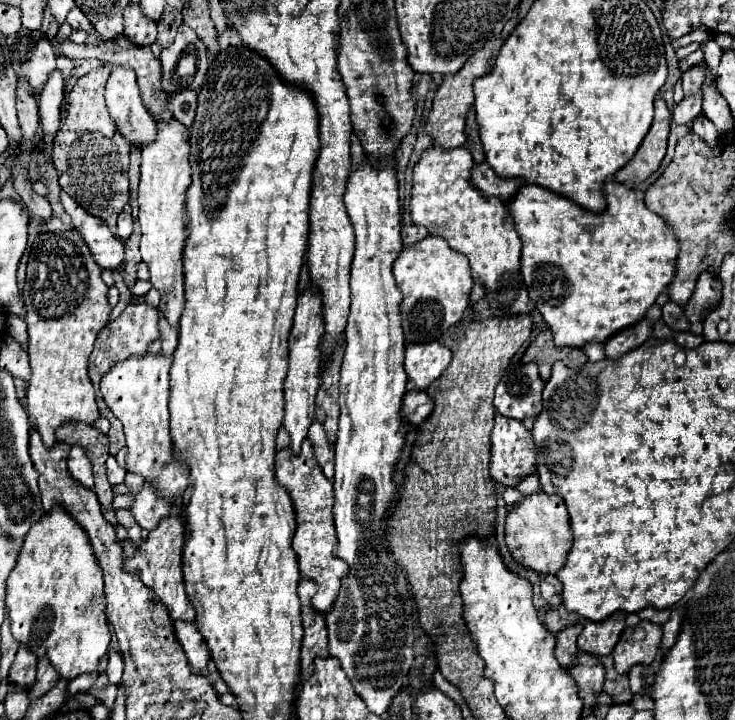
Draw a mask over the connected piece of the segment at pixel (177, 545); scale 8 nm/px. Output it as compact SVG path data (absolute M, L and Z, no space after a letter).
M173 502L171 514L165 516L157 528L153 528L147 536L147 540L143 540L143 544L139 546L137 554L129 560L123 562L123 566L133 566L133 572L137 572L143 580L145 586L149 586L153 590L155 600L163 602L169 610L171 620L185 620L185 622L193 622L195 620L195 608L187 598L185 592L185 584L183 584L183 564L181 564L181 556L183 556L183 540L185 540L185 526L183 526L183 514L179 504Z

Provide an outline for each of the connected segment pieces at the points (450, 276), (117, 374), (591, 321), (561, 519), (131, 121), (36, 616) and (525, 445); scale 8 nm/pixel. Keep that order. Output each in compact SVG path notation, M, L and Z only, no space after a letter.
M427 236L427 240L403 248L393 264L393 274L403 294L401 322L407 344L439 340L447 328L461 320L465 308L469 306L469 294L473 288L469 260L451 250L443 238Z
M149 354L143 356L129 356L127 360L115 364L101 380L101 396L107 408L121 420L125 432L125 446L127 446L127 468L129 472L141 474L147 482L153 482L157 492L165 500L173 500L177 494L183 494L189 476L187 468L175 460L171 448L171 434L169 434L169 368L173 362L173 354L165 356Z
M607 182L605 184L605 190L607 190L607 210L605 212L589 212L585 208L581 208L579 204L573 204L571 200L567 200L565 196L559 196L551 190L545 190L545 188L539 188L539 186L523 186L517 196L507 202L507 210L511 214L511 218L515 220L515 228L519 232L519 238L523 240L523 252L521 252L521 272L523 272L523 280L527 284L527 290L529 290L529 298L535 302L537 310L543 314L545 322L549 324L551 332L553 332L553 338L555 338L555 344L559 348L563 346L571 346L571 348L581 348L589 342L607 342L615 332L621 332L623 328L629 328L631 324L637 324L641 318L645 318L647 310L655 304L657 296L671 284L671 280L675 278L675 268L677 268L677 254L679 254L679 242L677 242L677 236L669 230L667 222L651 212L649 208L645 208L645 202L639 200L635 196L635 192L619 182Z
M545 492L525 496L523 502L511 508L507 514L505 542L509 546L511 556L521 566L539 572L541 576L557 574L561 564L565 564L567 560L567 552L571 550L571 528L563 500L559 500L559 496L549 496Z
M115 66L111 70L105 100L111 118L129 142L141 146L155 138L157 124L141 100L137 76L131 68Z
M55 508L55 512L45 512L43 520L35 524L27 532L27 540L17 556L17 564L7 578L5 590L5 606L9 610L11 632L17 642L25 644L37 656L49 656L53 668L65 680L77 678L81 672L97 670L99 658L107 654L111 632L107 620L103 620L103 574L99 572L99 564L95 564L95 556L91 556L91 544L87 544L87 536L83 536L83 528L63 512L63 508Z
M495 416L495 428L491 432L491 476L495 482L503 486L517 486L523 478L537 472L537 448L531 438L531 432L523 426L523 422Z

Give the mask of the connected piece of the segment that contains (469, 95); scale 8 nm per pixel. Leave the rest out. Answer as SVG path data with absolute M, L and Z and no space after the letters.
M497 36L497 44L495 46L483 46L481 50L477 50L467 64L457 72L457 74L447 74L443 78L443 84L439 86L435 100L433 100L433 108L429 114L429 122L427 122L427 132L433 138L435 144L443 146L443 148L455 148L455 146L463 146L465 144L465 118L469 108L473 106L473 80L479 76L485 76L495 60L495 54L499 52L503 44L503 38Z

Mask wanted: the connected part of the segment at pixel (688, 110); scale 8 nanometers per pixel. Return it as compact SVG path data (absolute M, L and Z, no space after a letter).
M697 90L691 96L685 96L673 108L673 122L677 122L677 124L689 124L689 122L693 122L703 112L701 102L703 102L703 92L701 90Z

